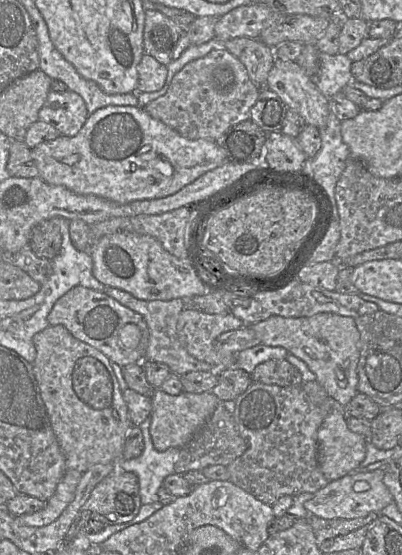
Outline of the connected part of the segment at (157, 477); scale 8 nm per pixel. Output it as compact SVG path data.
M151 414L138 426L142 431L144 450L134 459L125 460L119 457L116 463L118 469L134 473L139 479L141 504L158 502L158 490L164 479L174 473L174 464L179 456L178 448L157 451L150 436Z

